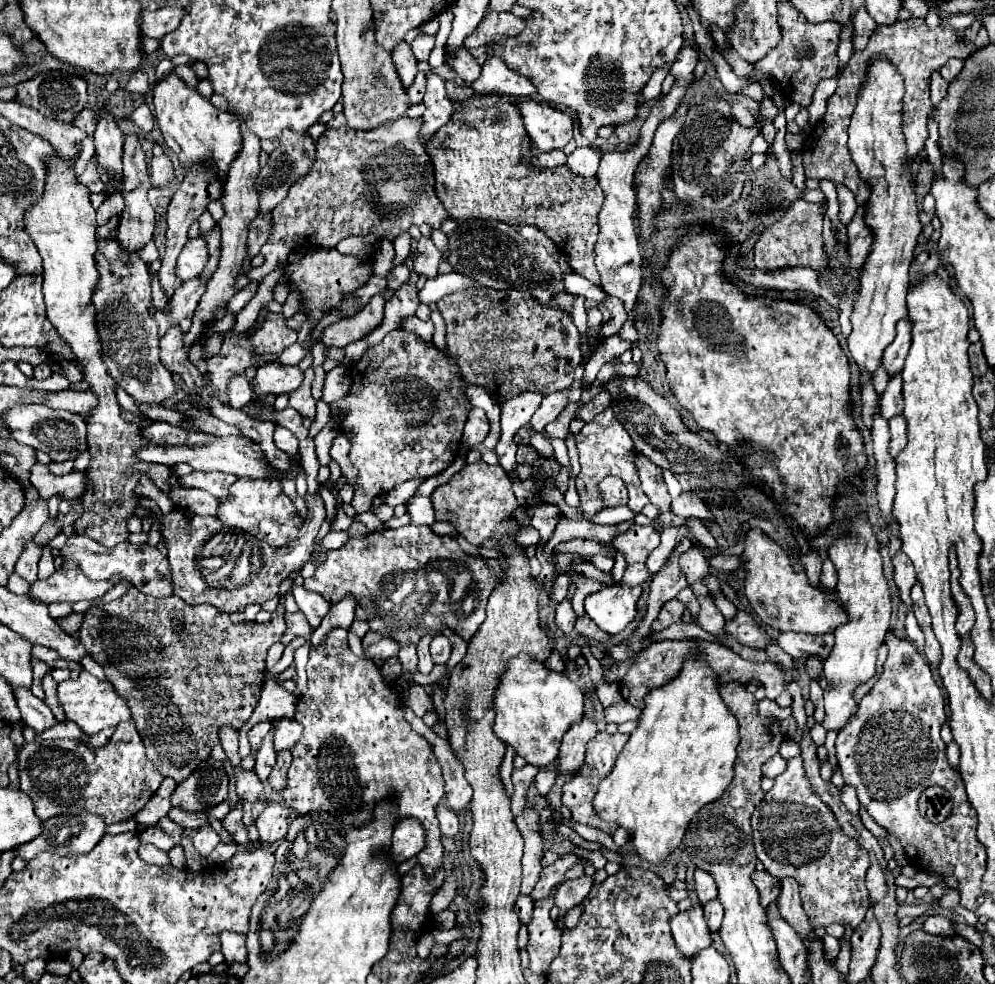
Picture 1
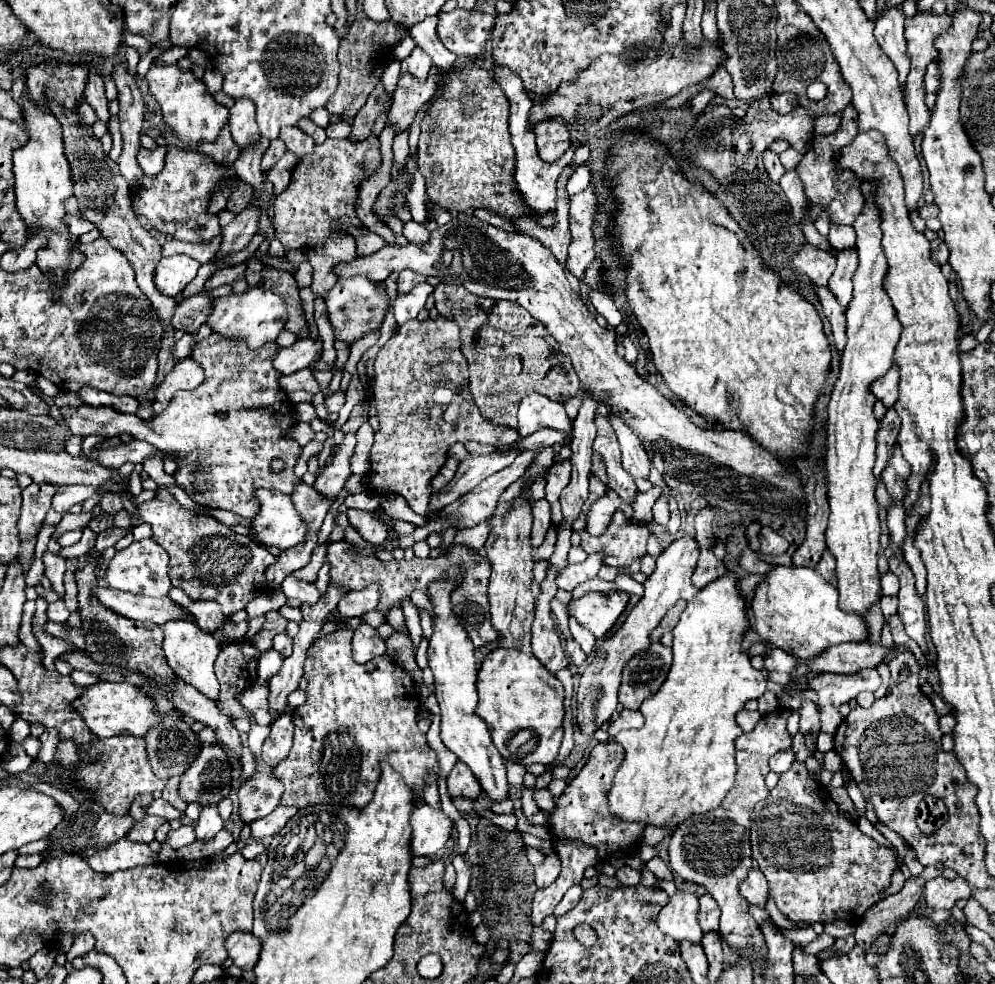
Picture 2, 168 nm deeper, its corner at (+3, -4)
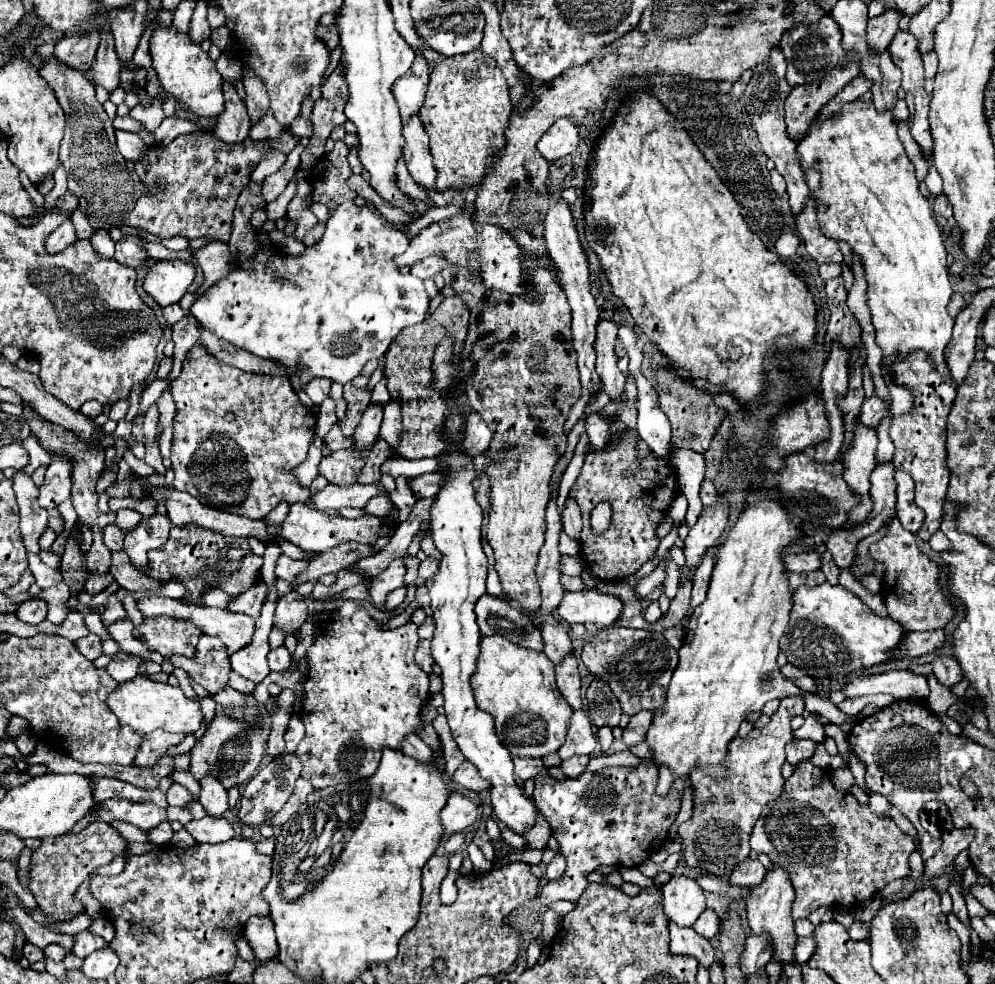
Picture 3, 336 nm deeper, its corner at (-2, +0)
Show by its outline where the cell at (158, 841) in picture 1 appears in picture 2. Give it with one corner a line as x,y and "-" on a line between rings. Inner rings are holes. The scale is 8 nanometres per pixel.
182,825
180,829
176,829
176,831
170,831
166,841
168,841
168,845
170,845
172,849
180,849
180,847
184,847
184,845
190,845
190,843
194,843
194,841
196,841
194,825

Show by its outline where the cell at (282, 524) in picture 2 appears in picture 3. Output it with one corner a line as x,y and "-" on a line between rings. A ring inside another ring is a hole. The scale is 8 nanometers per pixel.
293,503
289,505
289,513
285,517
285,521
281,523
281,537
297,547
301,547
303,551
329,551
339,543
345,541
355,541
355,543
375,543
375,537
379,533
393,533
393,527
389,523
383,523
383,519
373,517
373,515
365,515
361,519
345,519
345,517
331,517
323,511
311,509
305,503

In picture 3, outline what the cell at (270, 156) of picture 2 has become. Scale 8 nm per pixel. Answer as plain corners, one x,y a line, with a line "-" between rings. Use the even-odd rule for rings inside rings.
297,143
295,149
287,155
287,161
281,165
281,169
279,169
277,173
269,175
269,177
261,183
261,199
263,199
265,203
275,201
275,199
285,191
287,183
291,181
291,177
295,175
297,167
299,167
299,155
303,153
303,149
305,149
305,147
303,147
301,143

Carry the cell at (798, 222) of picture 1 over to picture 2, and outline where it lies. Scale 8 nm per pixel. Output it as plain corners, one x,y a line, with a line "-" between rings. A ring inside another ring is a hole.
804,245
790,259
790,265
794,271
808,275
814,285
828,285
828,279
836,269
836,259
812,245

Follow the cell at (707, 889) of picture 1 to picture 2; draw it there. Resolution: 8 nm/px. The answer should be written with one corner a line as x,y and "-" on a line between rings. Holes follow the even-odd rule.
710,895
700,897
700,909
698,909
698,923
702,927
702,933
718,931
718,903

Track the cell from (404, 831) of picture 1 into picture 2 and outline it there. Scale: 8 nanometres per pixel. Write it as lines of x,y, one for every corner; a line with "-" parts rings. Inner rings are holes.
428,805
416,807
410,825
414,829
412,837
414,855
434,855
446,845
454,829
454,821
442,809
432,809

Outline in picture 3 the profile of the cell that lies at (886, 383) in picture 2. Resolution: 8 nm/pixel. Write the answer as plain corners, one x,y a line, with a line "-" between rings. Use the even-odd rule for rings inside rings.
873,393
871,397
865,399
865,403
861,405
861,421
869,427
877,427
877,423
889,413
889,405
877,395

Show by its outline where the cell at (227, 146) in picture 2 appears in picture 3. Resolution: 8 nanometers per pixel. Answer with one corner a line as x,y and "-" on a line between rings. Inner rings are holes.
223,83
223,93
225,93
225,111
217,119
213,135
229,143
245,141
251,129
251,121
249,121
245,103
235,93
233,83

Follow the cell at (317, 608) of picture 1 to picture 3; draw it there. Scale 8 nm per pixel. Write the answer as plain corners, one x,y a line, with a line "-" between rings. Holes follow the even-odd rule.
281,555
277,559
277,567
275,567
275,575
279,579
285,579
285,581
295,581
295,577
299,577
299,573
309,565
309,561
295,561
287,555

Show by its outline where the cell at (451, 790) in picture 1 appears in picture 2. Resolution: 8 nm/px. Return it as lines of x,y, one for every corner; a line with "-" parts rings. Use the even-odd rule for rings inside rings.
458,761
448,775
448,791
452,797
476,799
482,793
482,787
478,785
478,779
474,779
470,769

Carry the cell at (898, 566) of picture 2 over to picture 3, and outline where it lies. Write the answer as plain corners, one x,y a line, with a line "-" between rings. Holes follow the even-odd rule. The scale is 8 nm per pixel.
939,655
937,659
933,659
931,667
933,667
933,673
935,673
935,677
939,679
939,683
945,685
945,687
953,687
953,685
959,683
961,677
963,677
959,663
957,663
955,659
951,659
951,657

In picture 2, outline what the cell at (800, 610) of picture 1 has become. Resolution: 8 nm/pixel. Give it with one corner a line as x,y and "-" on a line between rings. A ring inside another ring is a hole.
778,565
768,571
766,581
758,585
754,599
754,629
774,647
786,651
794,659
810,661
826,651
826,647
846,641
866,643
870,631
858,613
846,613
838,607
838,591
814,569

